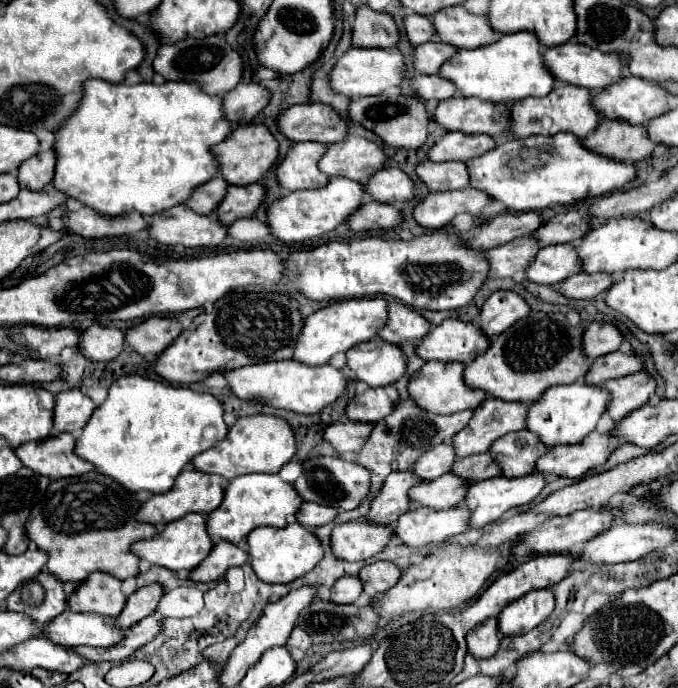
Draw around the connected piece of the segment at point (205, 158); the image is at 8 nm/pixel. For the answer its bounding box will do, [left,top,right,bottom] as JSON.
[53,80,231,214]

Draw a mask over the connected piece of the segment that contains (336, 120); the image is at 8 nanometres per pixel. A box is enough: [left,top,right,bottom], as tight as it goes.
[277,102,347,144]

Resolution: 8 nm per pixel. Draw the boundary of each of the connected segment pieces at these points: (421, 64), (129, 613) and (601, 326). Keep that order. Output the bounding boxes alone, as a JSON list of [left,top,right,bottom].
[[413,40,455,74],[117,584,163,628],[583,322,625,358]]

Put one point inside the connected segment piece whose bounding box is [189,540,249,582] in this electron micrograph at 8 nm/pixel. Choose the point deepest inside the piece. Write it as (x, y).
(224, 555)

